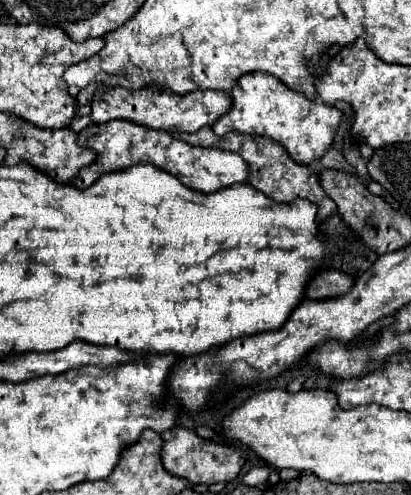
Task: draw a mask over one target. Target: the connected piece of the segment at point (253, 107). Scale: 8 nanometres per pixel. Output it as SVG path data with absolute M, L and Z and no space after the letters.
M254 72L252 76L240 76L240 84L232 88L232 108L226 112L226 116L220 116L220 120L212 124L212 130L218 136L232 130L240 134L268 136L282 144L298 164L312 164L322 158L326 148L332 144L340 118L342 112L338 108L300 96L286 84L280 84L280 80L274 76Z

